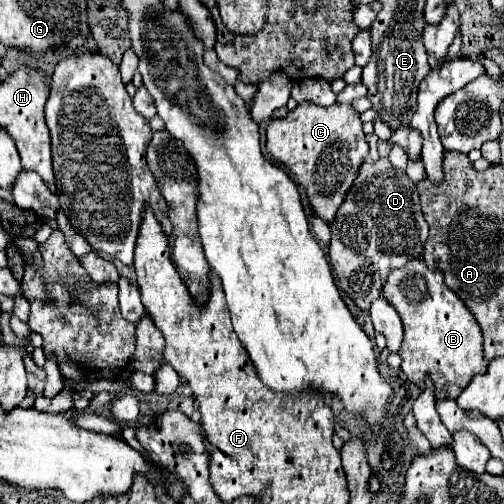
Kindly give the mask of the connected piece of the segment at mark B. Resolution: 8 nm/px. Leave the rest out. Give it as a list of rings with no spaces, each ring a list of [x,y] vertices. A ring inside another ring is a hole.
[[[411,260],[389,274],[383,286],[383,298],[395,306],[405,326],[405,338],[399,350],[403,358],[401,370],[421,390],[425,388],[425,376],[429,376],[435,384],[437,400],[455,400],[475,374],[487,372],[481,328],[477,328],[477,322],[459,296],[445,286],[441,272],[429,270],[423,260]]]

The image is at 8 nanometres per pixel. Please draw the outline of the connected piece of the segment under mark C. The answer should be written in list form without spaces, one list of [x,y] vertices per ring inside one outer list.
[[[303,102],[283,120],[269,122],[265,144],[269,156],[293,172],[297,182],[307,192],[313,214],[323,218],[327,224],[333,222],[333,214],[337,214],[341,200],[345,200],[345,192],[353,186],[353,180],[369,154],[363,122],[349,104],[333,104],[323,108]]]

